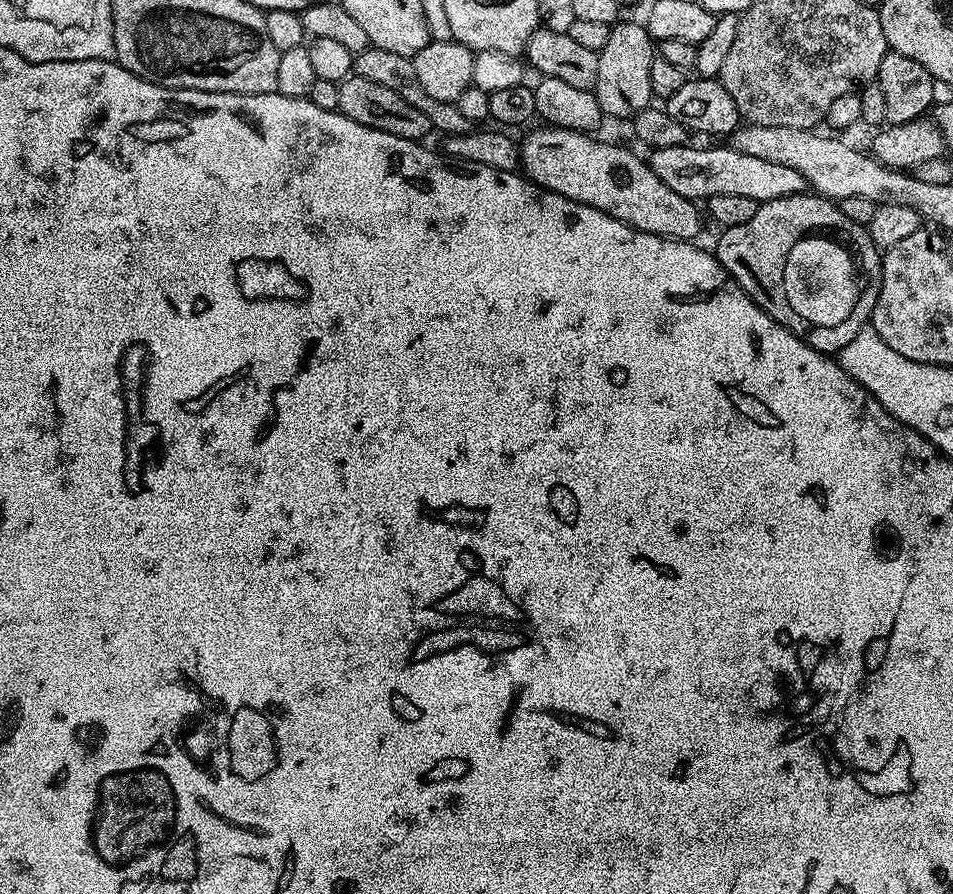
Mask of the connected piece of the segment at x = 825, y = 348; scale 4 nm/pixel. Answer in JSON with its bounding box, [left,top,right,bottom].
[714,194,882,354]

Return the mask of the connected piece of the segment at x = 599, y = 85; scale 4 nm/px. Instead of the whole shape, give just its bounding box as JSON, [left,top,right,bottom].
[593,21,656,119]

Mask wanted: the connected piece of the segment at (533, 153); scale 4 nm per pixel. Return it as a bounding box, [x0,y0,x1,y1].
[520,126,700,241]

